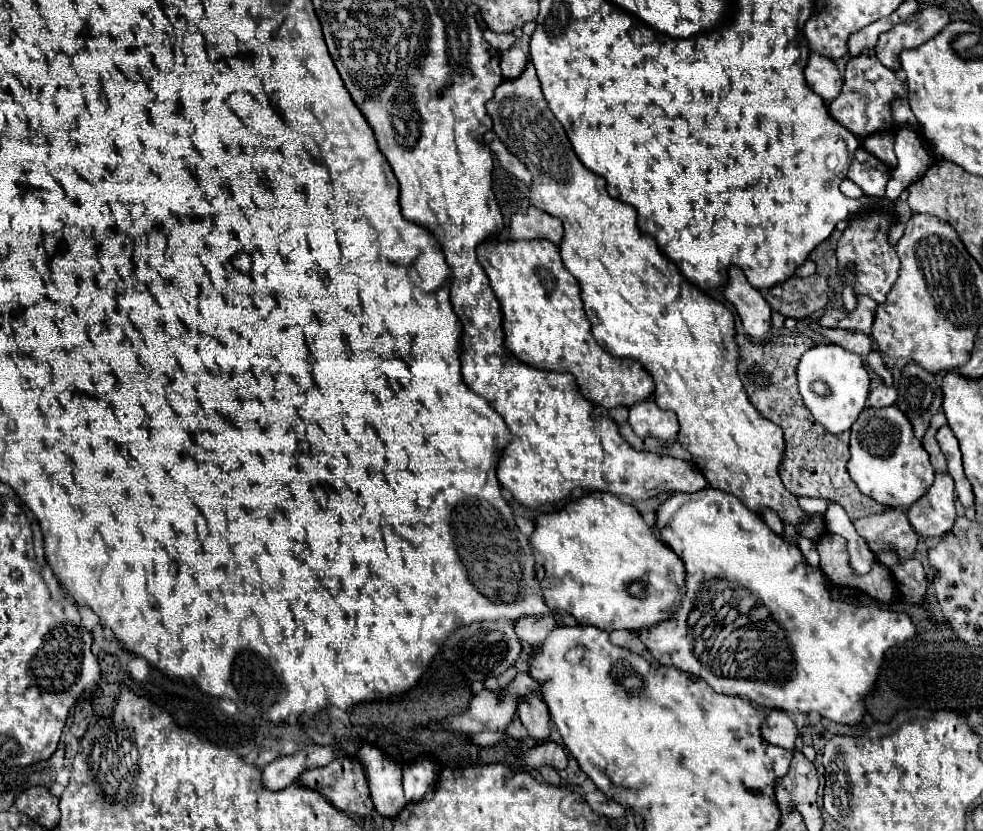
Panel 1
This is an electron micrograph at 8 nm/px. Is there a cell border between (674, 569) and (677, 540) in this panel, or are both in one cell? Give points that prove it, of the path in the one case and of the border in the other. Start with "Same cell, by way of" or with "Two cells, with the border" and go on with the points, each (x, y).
Two cells, with the border (648, 628), (671, 618), (680, 608), (685, 593), (686, 572), (684, 563), (660, 539), (659, 533), (654, 526)

